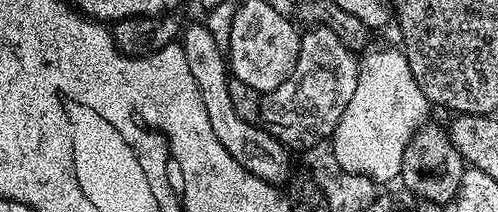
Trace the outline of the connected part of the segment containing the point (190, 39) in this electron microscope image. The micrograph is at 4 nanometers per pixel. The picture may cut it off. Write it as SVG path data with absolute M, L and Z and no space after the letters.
M191 24L182 29L181 43L185 62L189 66L189 74L193 74L193 82L197 82L197 90L201 94L201 102L205 102L205 114L209 114L209 126L213 126L213 134L217 134L217 142L233 154L233 158L245 170L252 172L267 184L286 185L292 175L291 156L286 144L267 133L267 129L259 124L250 124L237 114L233 106L233 98L229 98L229 65L225 59L224 49L215 41L215 36L203 24Z

